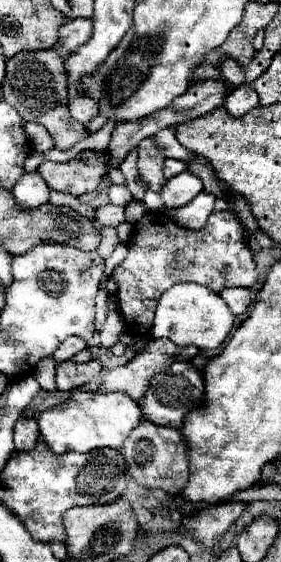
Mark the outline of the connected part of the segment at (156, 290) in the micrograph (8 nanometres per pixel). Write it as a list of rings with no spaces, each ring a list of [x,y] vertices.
[[[231,210],[213,212],[207,226],[201,230],[183,228],[171,222],[171,218],[163,212],[147,212],[133,224],[127,246],[129,254],[111,272],[111,280],[117,284],[119,308],[127,334],[131,336],[147,336],[151,332],[157,300],[173,284],[197,282],[213,292],[221,292],[229,286],[251,288],[257,282],[255,262],[243,238],[243,226]]]

